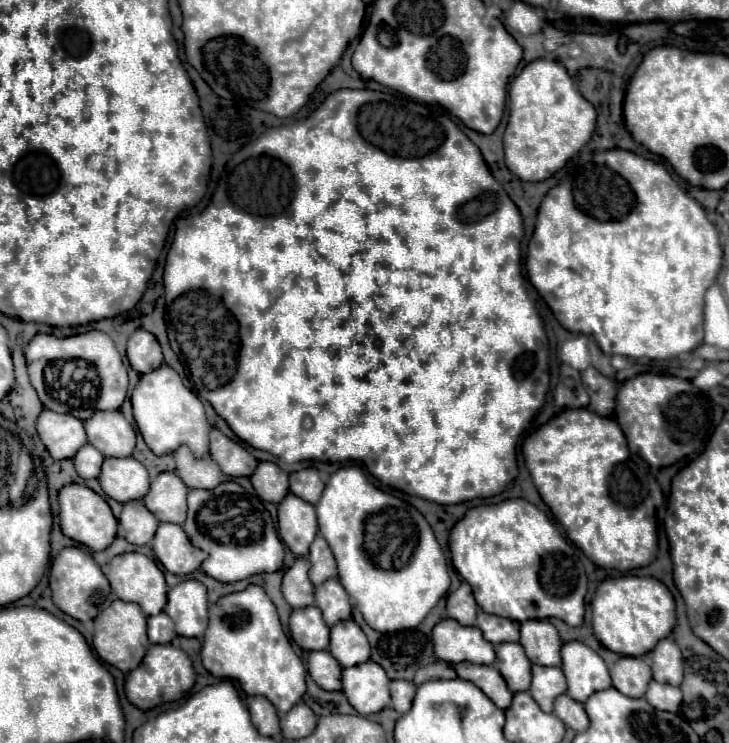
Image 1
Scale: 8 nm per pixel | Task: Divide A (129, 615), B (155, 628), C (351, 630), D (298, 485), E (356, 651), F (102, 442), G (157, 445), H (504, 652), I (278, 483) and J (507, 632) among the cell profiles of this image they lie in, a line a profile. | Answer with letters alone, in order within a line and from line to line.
A
B
C E
D
F
G
H
I
J

